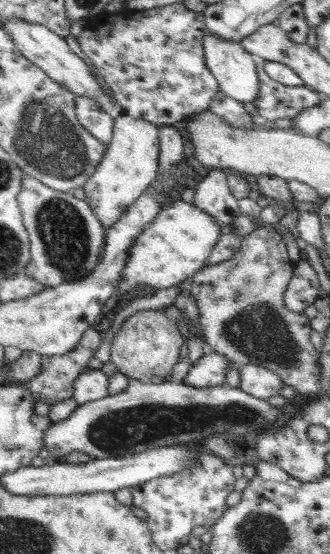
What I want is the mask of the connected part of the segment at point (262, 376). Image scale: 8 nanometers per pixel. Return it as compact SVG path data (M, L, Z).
M240 366L240 390L268 400L270 396L278 396L278 392L286 386L284 378L264 366Z

